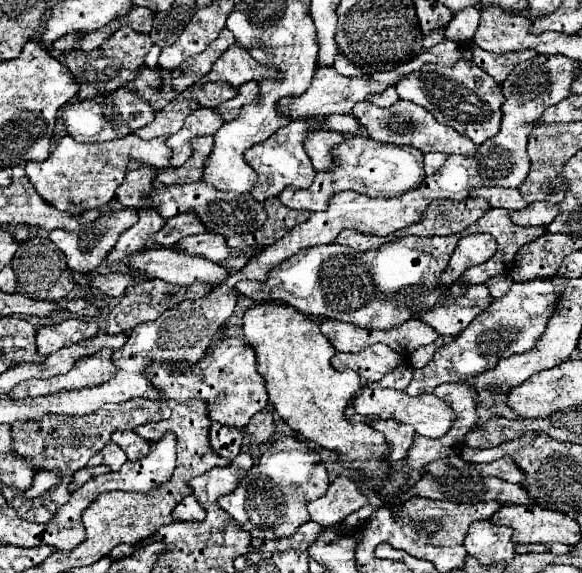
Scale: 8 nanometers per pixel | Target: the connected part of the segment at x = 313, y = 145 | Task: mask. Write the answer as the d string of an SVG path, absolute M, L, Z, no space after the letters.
M318 130L318 132L312 132L304 146L306 146L306 152L308 156L312 158L312 164L314 164L314 170L316 172L328 172L332 170L332 164L334 164L334 156L332 156L332 148L340 142L344 142L346 138L338 132L324 132L324 130Z

